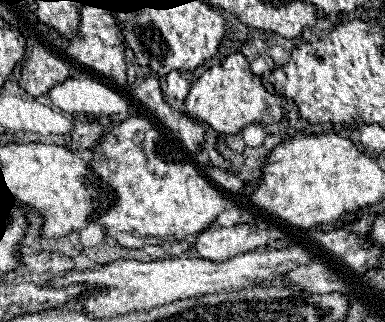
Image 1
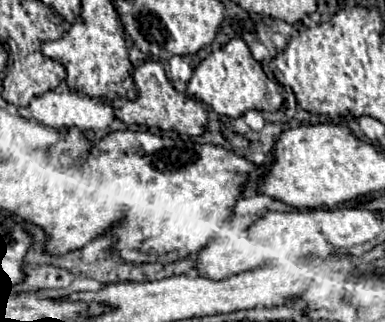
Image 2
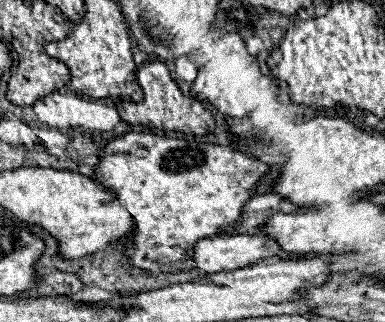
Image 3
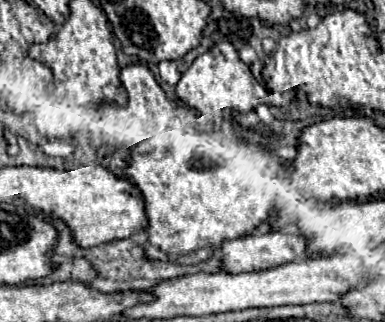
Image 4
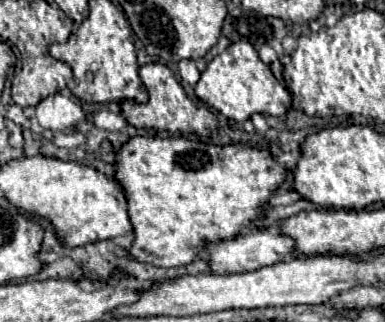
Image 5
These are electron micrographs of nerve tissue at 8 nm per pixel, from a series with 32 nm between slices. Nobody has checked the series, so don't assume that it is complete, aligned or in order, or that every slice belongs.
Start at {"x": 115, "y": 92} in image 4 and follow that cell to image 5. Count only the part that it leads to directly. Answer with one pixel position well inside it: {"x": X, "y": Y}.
{"x": 101, "y": 54}

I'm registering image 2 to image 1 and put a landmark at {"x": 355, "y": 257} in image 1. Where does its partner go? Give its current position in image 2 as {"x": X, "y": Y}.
{"x": 364, "y": 231}

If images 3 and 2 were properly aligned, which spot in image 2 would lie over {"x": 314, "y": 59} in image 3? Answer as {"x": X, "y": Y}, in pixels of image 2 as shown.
{"x": 318, "y": 66}

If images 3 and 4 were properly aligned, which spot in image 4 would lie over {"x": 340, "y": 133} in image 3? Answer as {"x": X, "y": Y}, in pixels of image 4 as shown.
{"x": 356, "y": 134}

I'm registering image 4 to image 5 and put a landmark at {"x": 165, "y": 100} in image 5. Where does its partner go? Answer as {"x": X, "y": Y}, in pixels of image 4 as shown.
{"x": 145, "y": 101}

